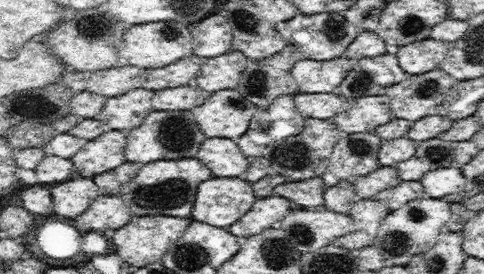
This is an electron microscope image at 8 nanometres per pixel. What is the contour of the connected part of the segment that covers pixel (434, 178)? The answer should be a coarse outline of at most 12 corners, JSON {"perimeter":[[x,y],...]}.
{"perimeter":[[454,164],[428,171],[425,197],[463,192],[467,178]]}

